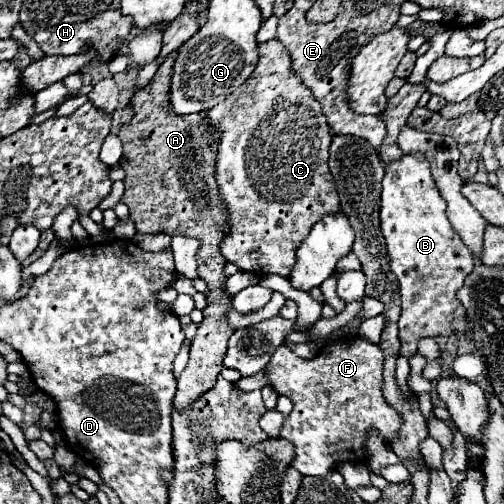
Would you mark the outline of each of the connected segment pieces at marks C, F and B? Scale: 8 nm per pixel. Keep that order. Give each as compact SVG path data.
M278 41L258 43L260 61L254 73L232 95L208 111L210 131L218 139L214 177L228 215L228 231L220 243L226 261L258 277L276 273L288 277L296 265L296 249L308 237L312 225L328 211L338 211L338 193L328 169L330 127L312 91L294 75L290 55Z
M356 337L350 343L342 343L342 339L326 343L324 349L312 359L294 355L286 345L276 347L264 367L264 375L270 385L280 395L290 397L294 405L280 429L280 439L294 445L290 467L294 467L300 475L324 477L340 463L362 461L364 439L370 431L378 431L386 443L396 441L400 431L400 415L384 399L382 363L384 353L380 345L362 337Z
M406 153L386 163L380 197L380 227L388 245L390 269L398 277L402 291L402 315L398 319L400 353L404 357L414 355L422 337L466 331L466 315L456 299L456 291L468 271L472 271L474 257L452 231L446 219L446 203L440 191L436 191L430 163L422 153Z

